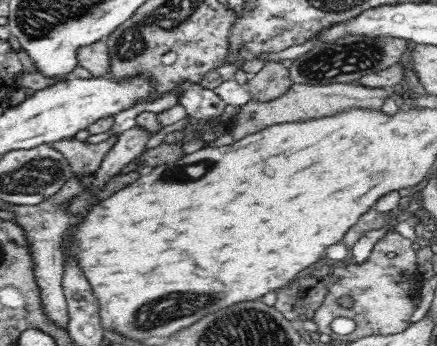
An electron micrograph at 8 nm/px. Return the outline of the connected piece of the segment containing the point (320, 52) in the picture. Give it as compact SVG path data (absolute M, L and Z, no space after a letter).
M347 35L337 40L319 42L308 54L297 58L288 67L295 84L323 86L323 84L355 83L363 75L373 74L397 64L409 50L408 40L391 36Z

